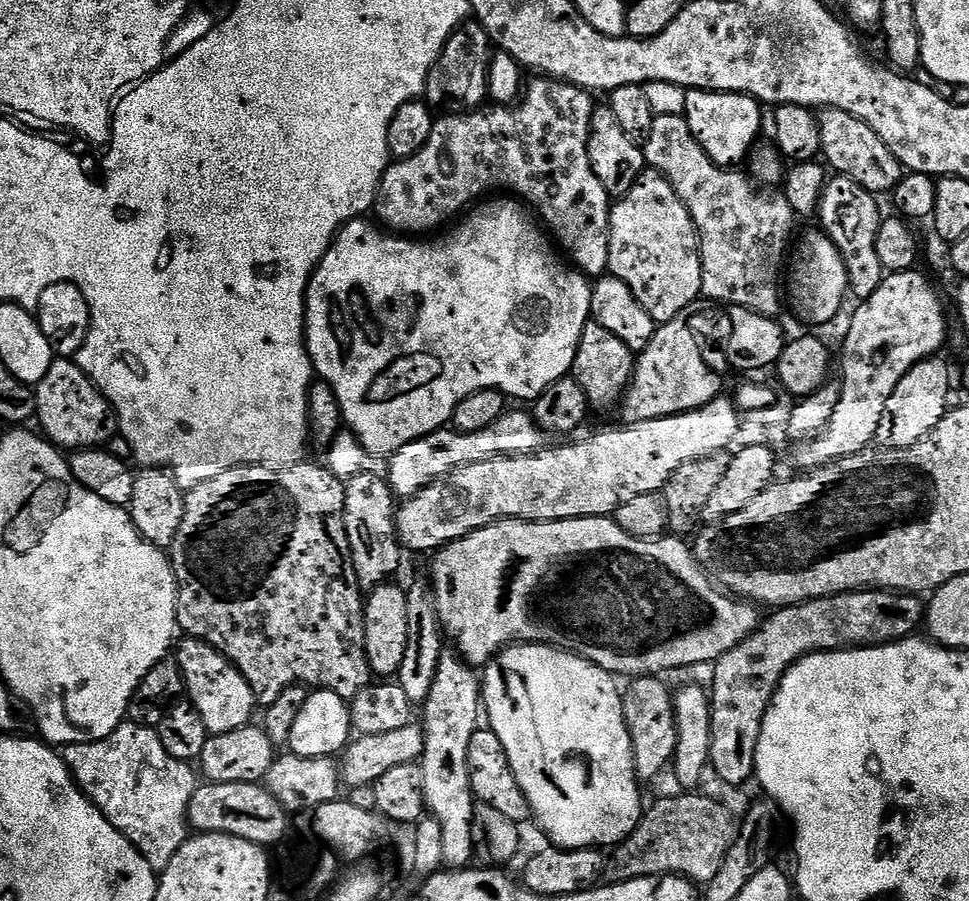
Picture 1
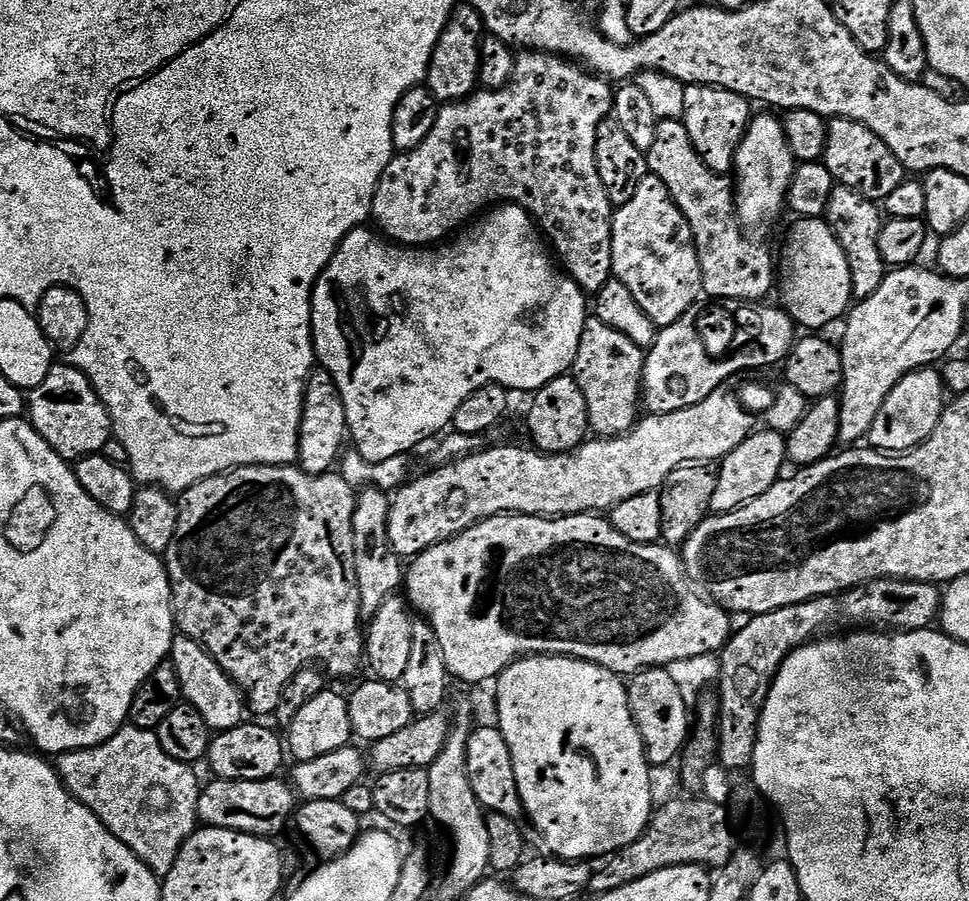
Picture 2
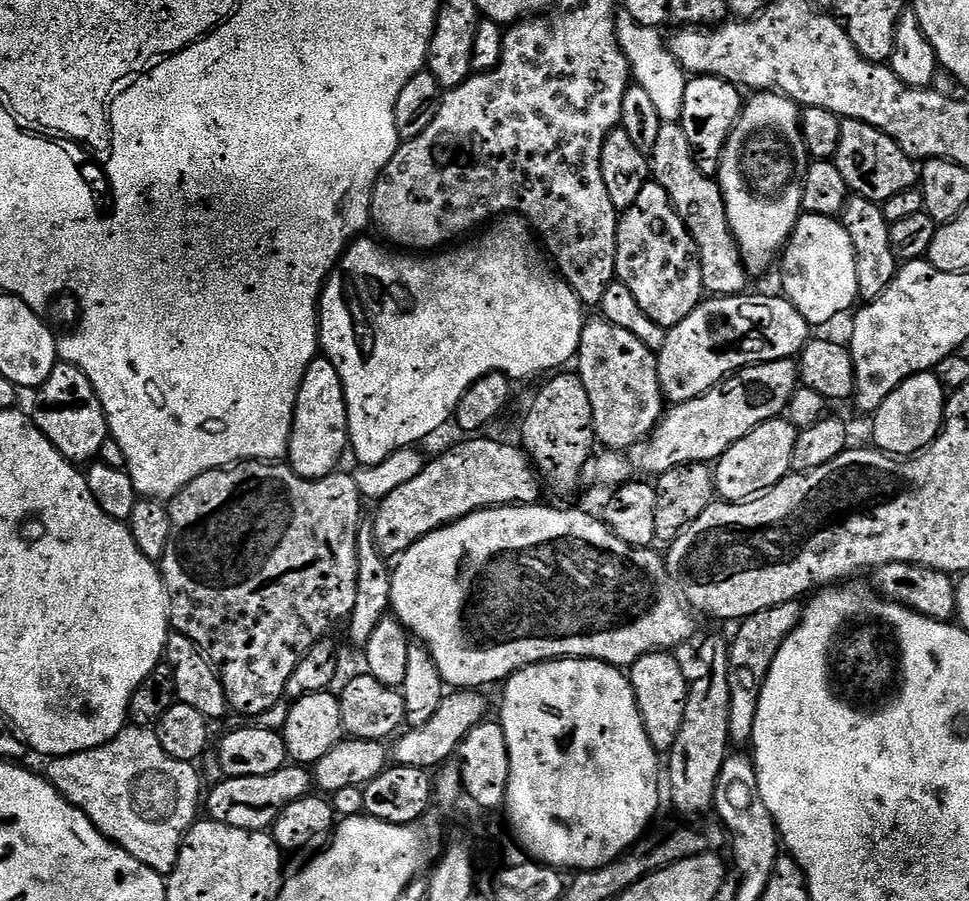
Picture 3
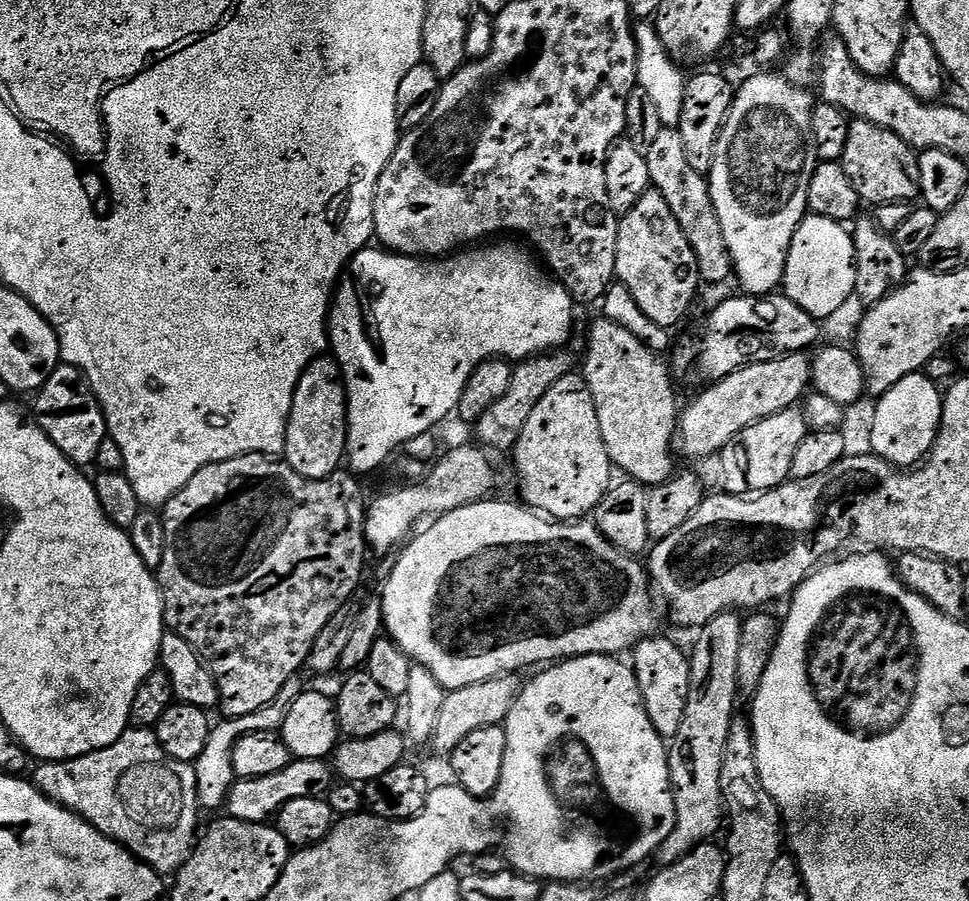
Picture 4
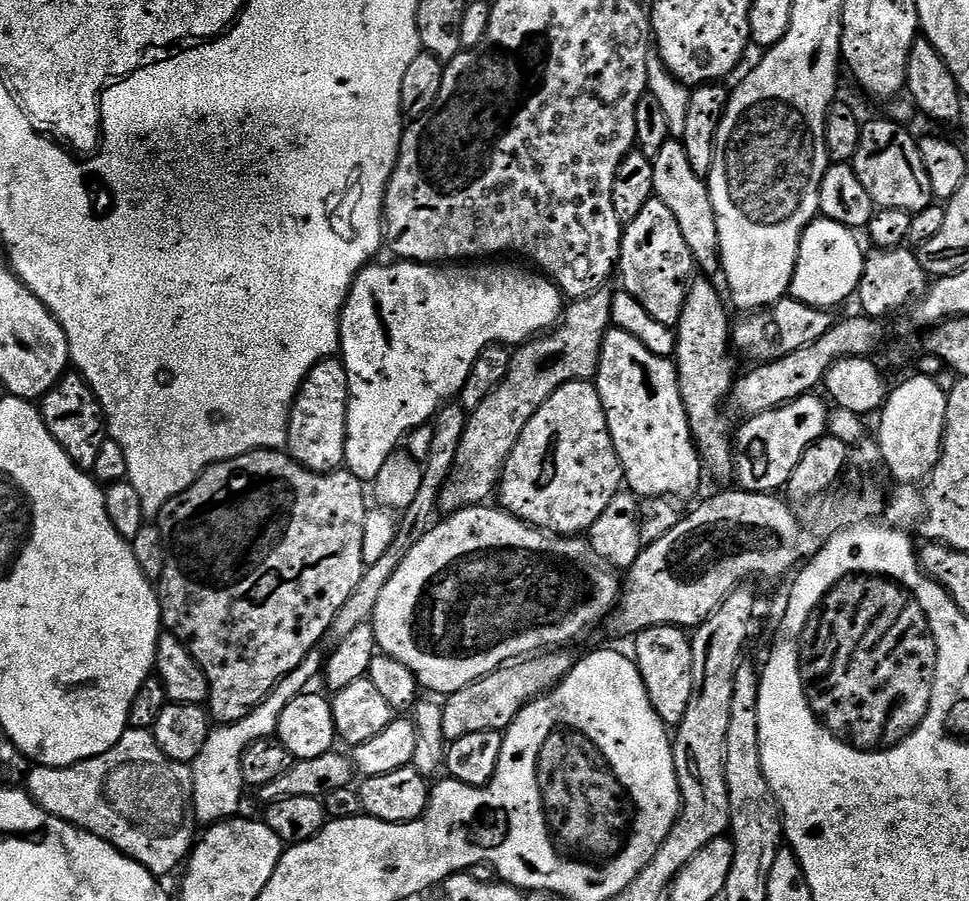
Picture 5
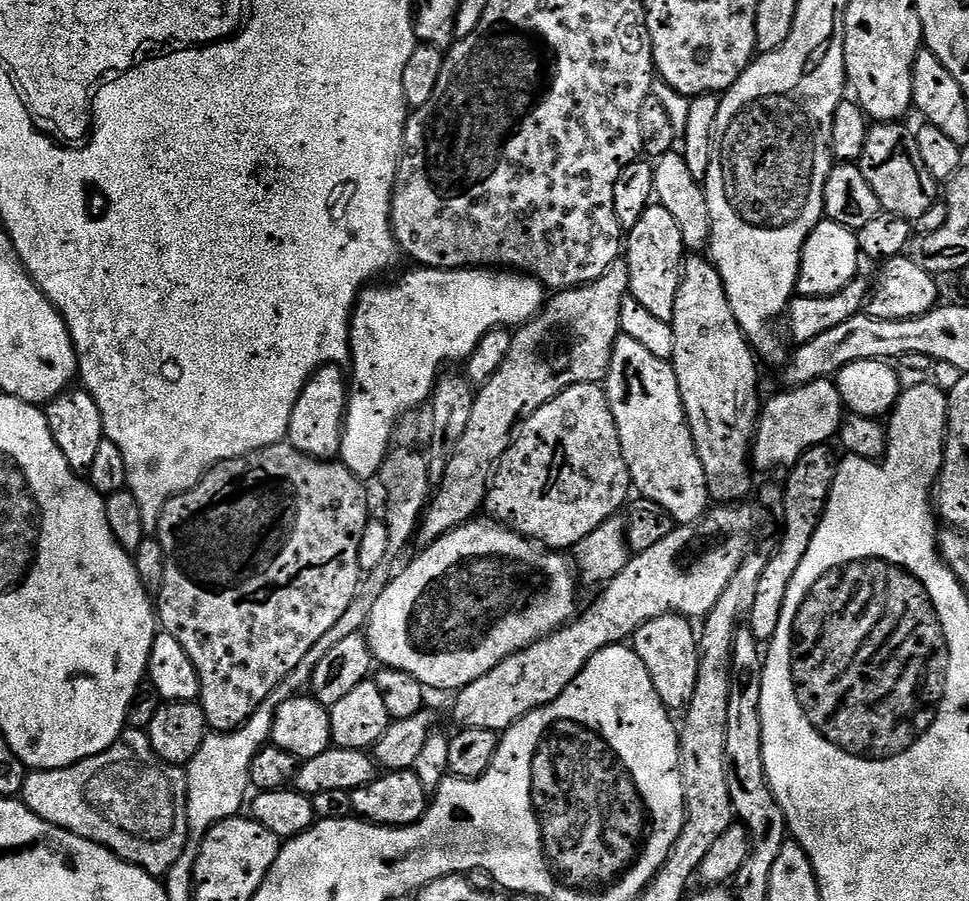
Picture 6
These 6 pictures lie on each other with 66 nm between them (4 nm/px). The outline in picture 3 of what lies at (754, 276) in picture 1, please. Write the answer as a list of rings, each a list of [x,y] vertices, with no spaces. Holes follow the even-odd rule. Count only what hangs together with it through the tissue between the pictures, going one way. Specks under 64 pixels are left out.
[[[661,123],[654,150],[650,153],[651,179],[666,190],[674,210],[682,218],[686,230],[690,230],[690,238],[694,238],[705,293],[716,298],[739,296],[747,289],[744,287],[748,284],[750,273],[744,267],[744,257],[730,230],[726,202],[719,183],[713,177],[711,180],[699,167],[703,168],[692,152],[690,142],[686,142],[686,130],[682,130],[680,123]]]

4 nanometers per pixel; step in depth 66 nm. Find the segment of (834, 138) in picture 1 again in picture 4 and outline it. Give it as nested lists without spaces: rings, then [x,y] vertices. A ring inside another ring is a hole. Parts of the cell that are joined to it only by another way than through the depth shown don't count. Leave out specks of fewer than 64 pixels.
[[[853,119],[842,161],[861,201],[875,206],[899,200],[915,201],[920,194],[920,157],[917,149],[890,130],[868,120]]]

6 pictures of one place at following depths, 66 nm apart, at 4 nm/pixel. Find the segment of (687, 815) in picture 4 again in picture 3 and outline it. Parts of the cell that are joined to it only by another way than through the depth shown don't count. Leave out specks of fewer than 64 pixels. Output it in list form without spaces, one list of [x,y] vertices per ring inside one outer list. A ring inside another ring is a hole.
[[[712,636],[700,648],[700,660],[708,667],[708,676],[700,676],[691,681],[686,702],[686,714],[682,718],[682,730],[666,756],[666,784],[672,787],[672,800],[680,812],[704,812],[716,803],[716,783],[722,770],[722,762],[730,754],[730,678],[728,677],[727,639]]]

